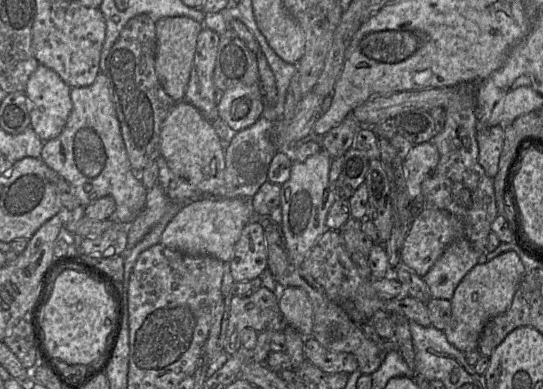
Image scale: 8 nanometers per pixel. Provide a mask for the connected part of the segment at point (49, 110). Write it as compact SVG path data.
M39 64L30 76L25 94L30 104L30 126L40 139L48 141L63 131L72 110L71 87L51 68Z

